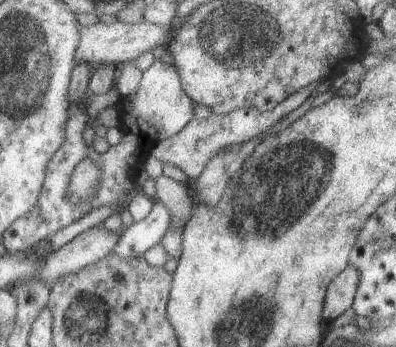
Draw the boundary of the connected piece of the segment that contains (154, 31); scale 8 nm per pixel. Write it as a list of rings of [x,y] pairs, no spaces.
[[[115,21],[111,24],[104,22],[95,23],[89,27],[81,27],[79,30],[79,44],[75,50],[75,64],[89,64],[89,68],[101,66],[101,64],[129,63],[137,56],[151,51],[156,46],[165,46],[173,37],[174,25],[163,27],[147,22],[137,24]]]

